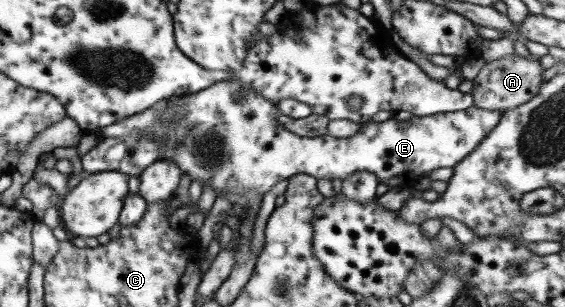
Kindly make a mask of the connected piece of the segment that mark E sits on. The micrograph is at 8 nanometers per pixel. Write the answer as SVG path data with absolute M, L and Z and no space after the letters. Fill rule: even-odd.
M235 80L218 81L197 93L176 96L172 109L173 126L168 126L164 120L168 117L168 103L161 101L141 113L120 119L107 127L99 127L93 132L100 140L123 137L135 130L154 137L159 141L161 148L160 159L169 159L177 163L179 170L187 173L192 181L197 180L203 185L209 182L217 195L225 195L231 205L239 200L243 191L255 190L259 194L265 194L279 181L298 174L311 175L317 180L343 181L357 171L369 171L377 177L379 184L383 183L390 189L413 188L417 181L435 169L457 167L458 163L471 151L477 149L479 142L482 142L500 122L502 114L501 111L489 111L474 105L463 111L423 117L413 116L406 121L397 120L393 116L384 122L366 122L360 126L355 135L348 138L336 138L329 134L302 138L291 133L278 122L278 117L282 114L278 104L265 99L251 87L243 86L241 82Z

